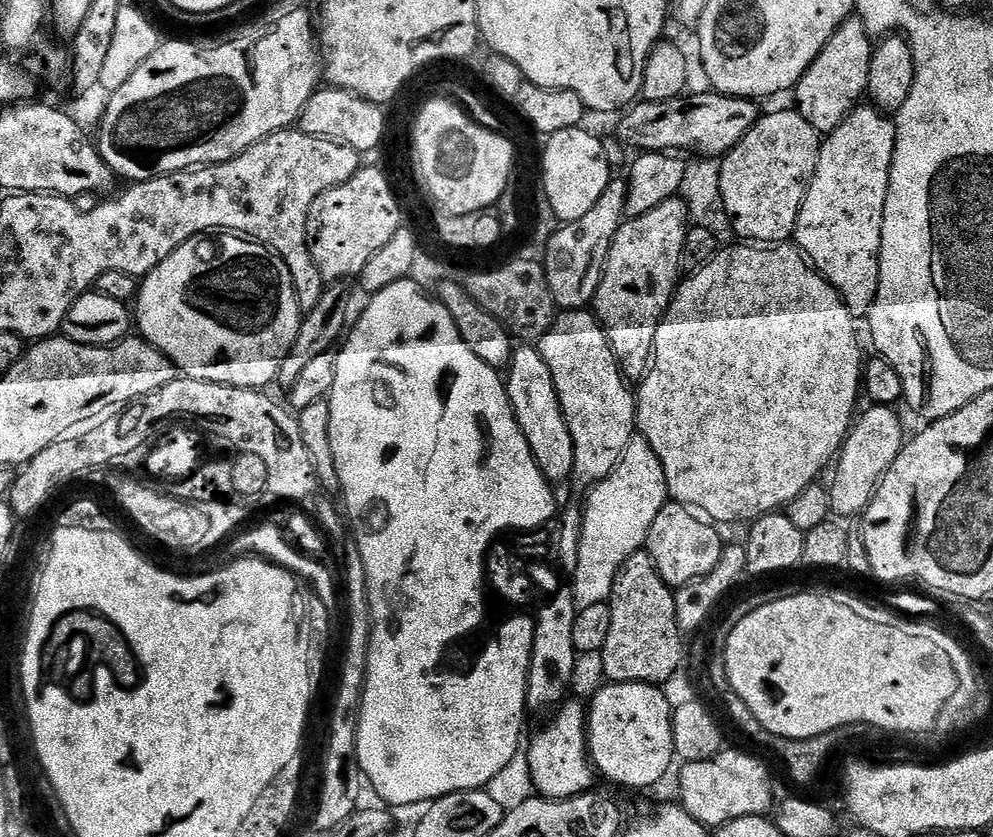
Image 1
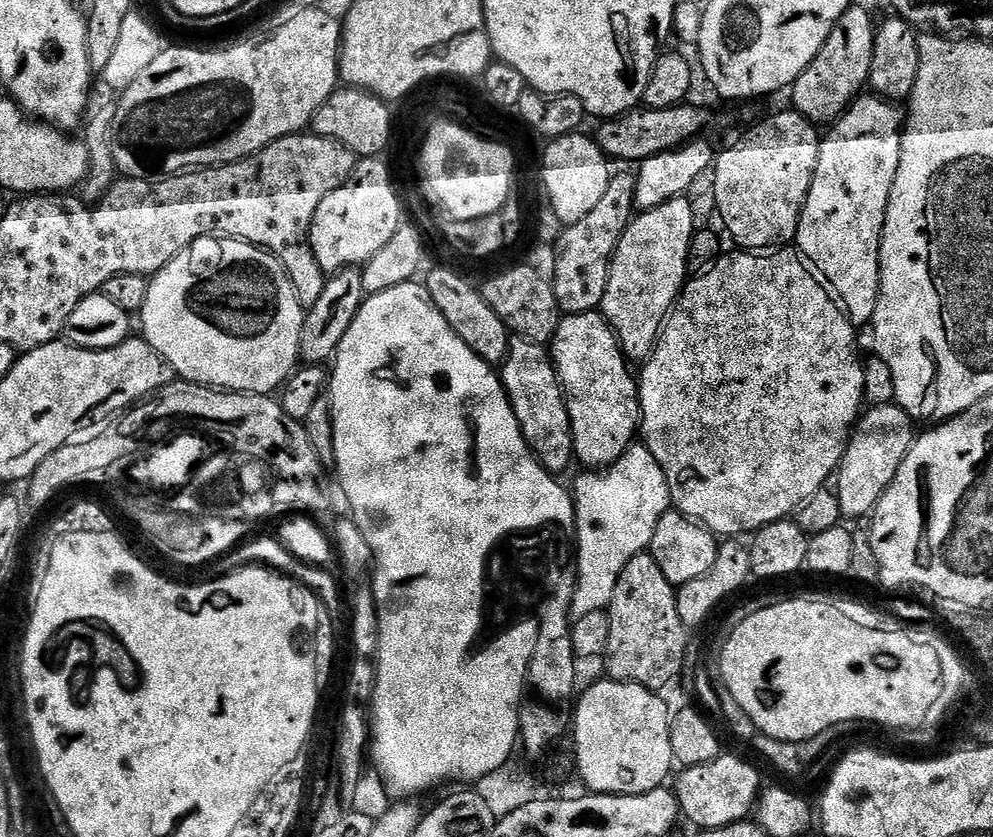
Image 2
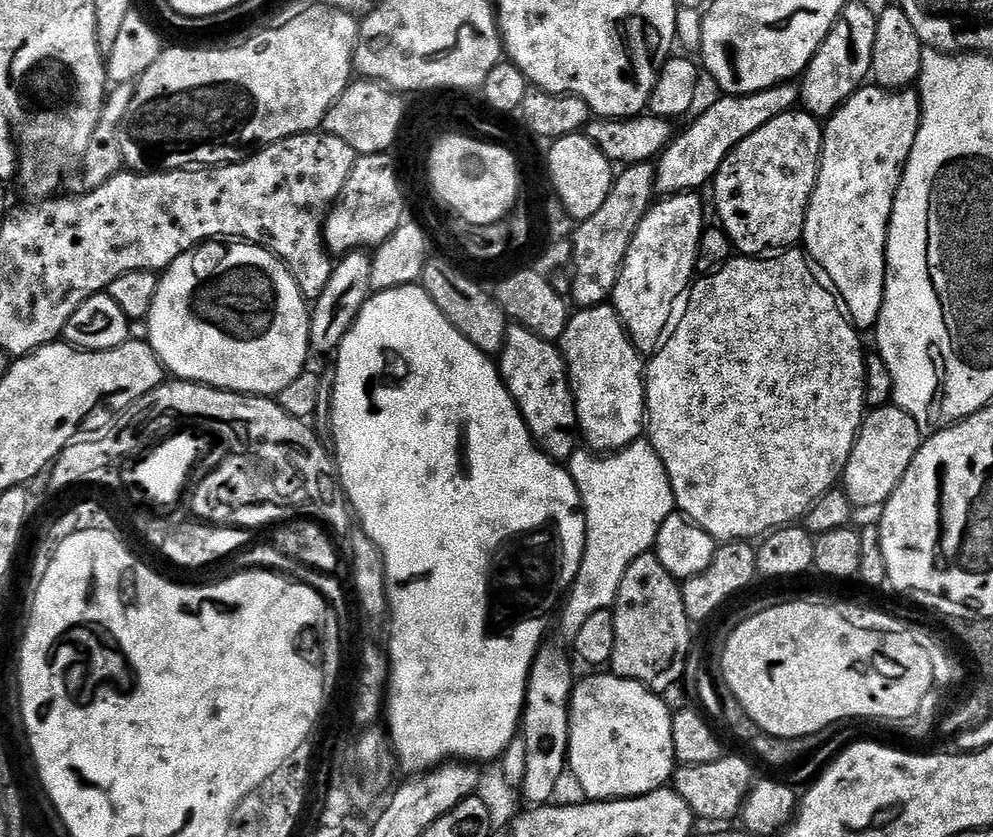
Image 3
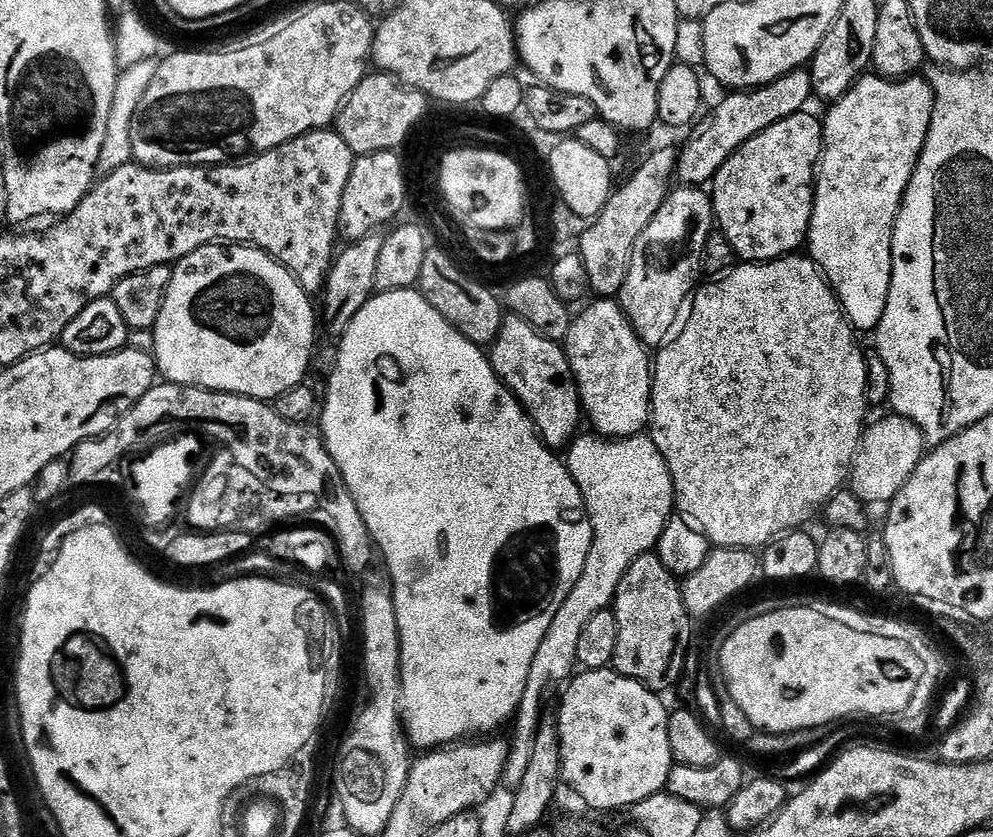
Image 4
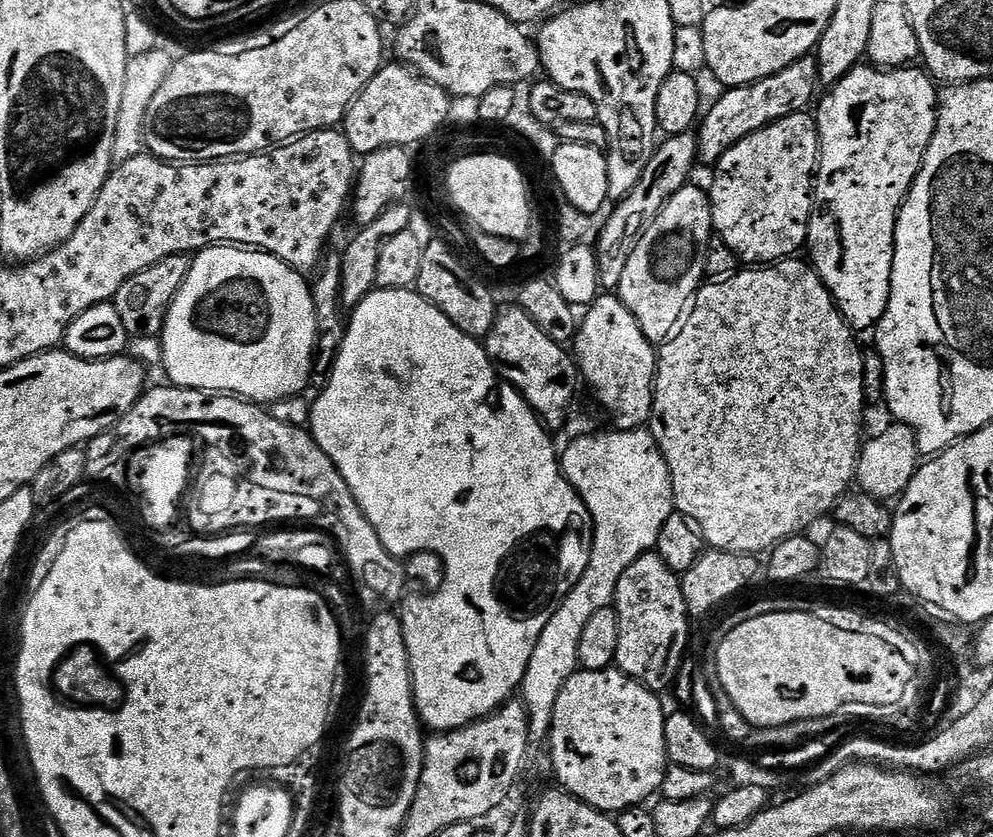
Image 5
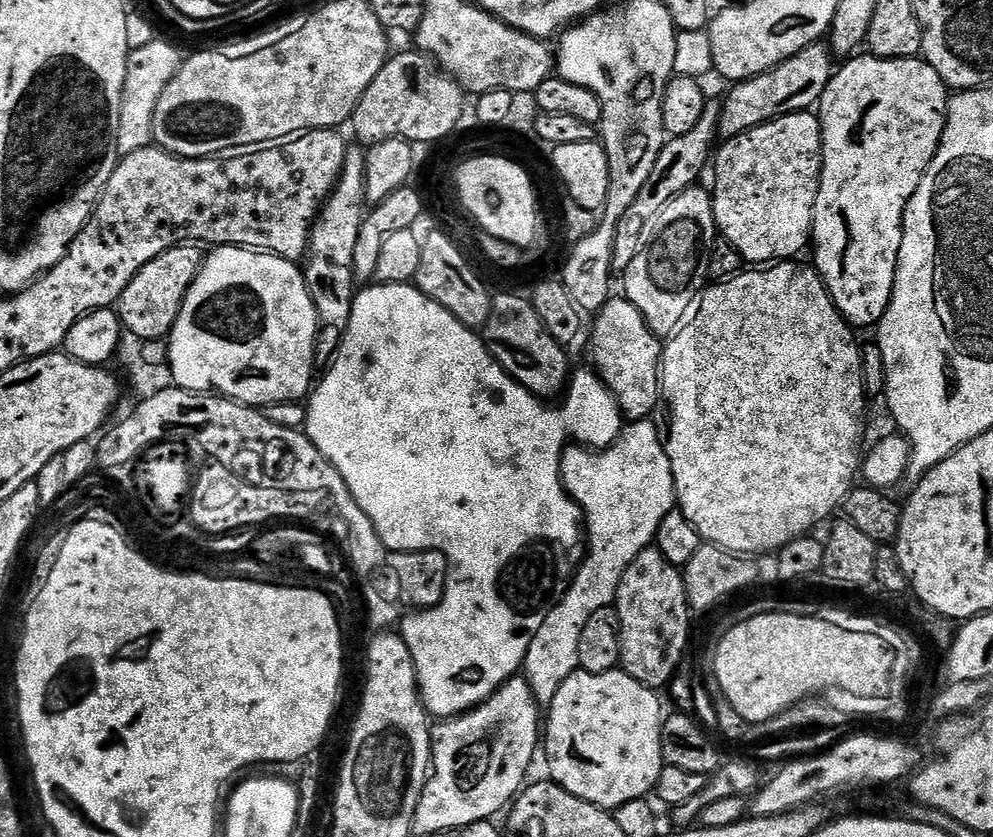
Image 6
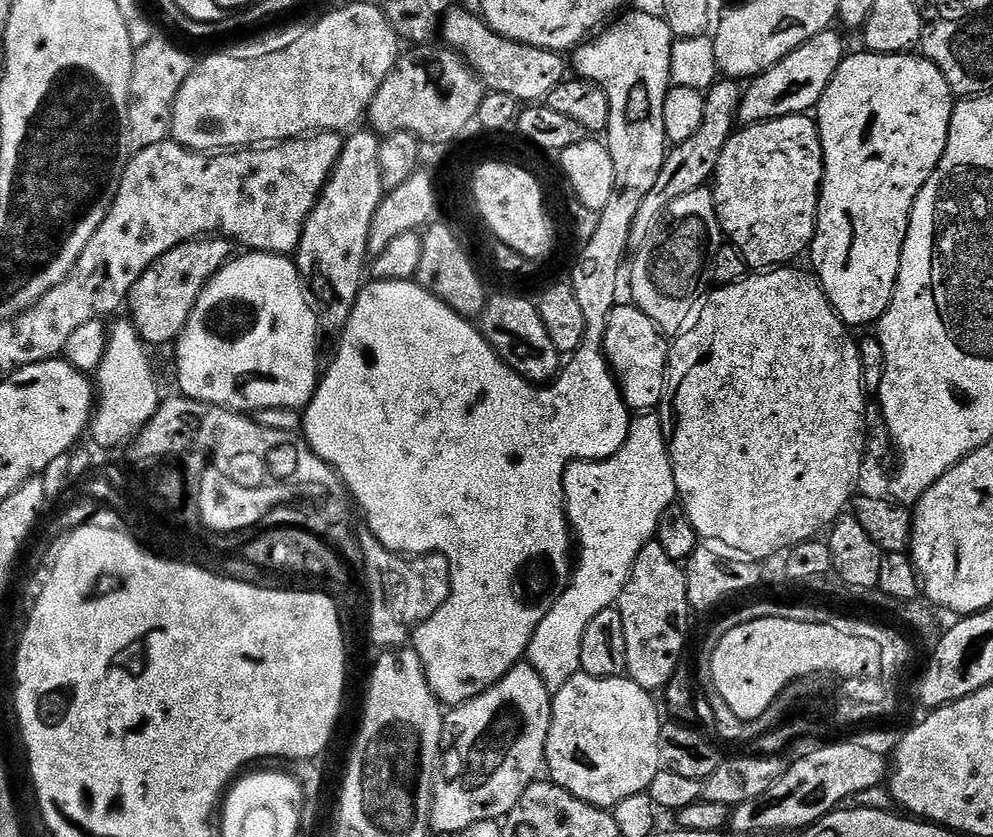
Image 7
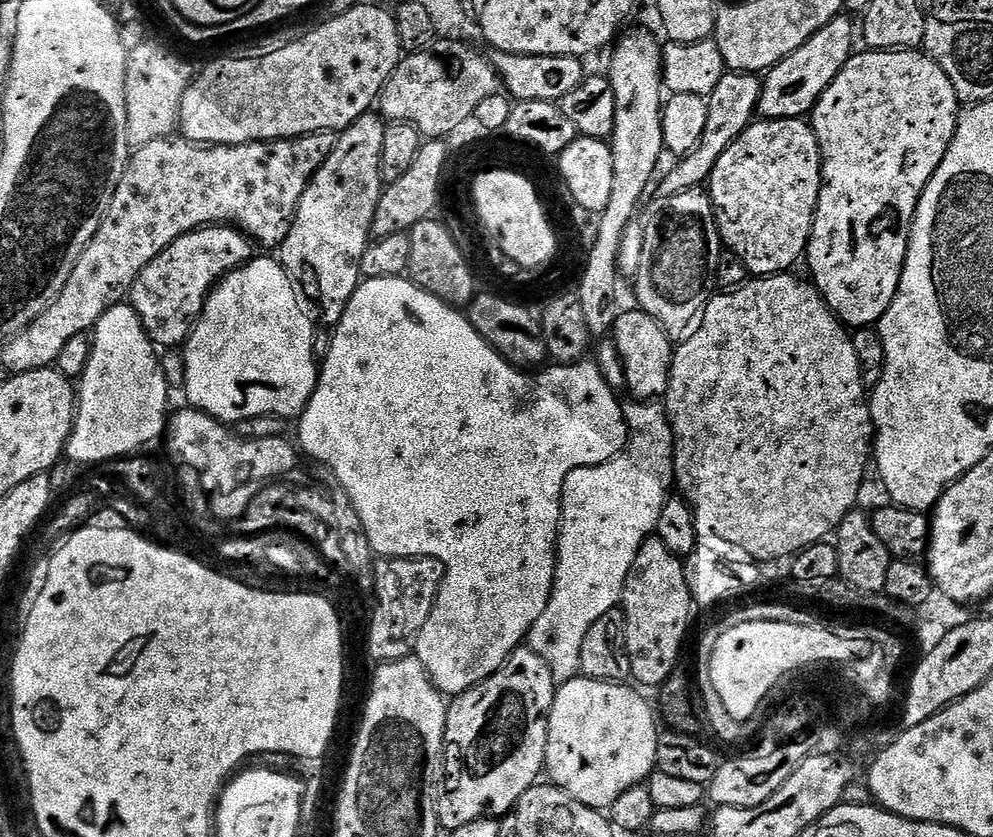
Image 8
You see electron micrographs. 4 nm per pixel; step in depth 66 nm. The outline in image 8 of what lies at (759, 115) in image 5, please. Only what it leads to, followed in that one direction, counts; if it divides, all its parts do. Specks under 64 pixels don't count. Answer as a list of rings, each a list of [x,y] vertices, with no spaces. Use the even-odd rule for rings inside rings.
[[[841,14],[836,16],[827,24],[822,26],[822,30],[818,30],[813,36],[802,46],[798,46],[798,50],[794,50],[794,54],[790,54],[782,62],[775,64],[773,68],[768,69],[762,80],[762,94],[760,95],[759,115],[766,120],[795,120],[804,118],[811,113],[816,107],[818,98],[830,86],[830,82],[834,82],[834,78],[838,78],[838,74],[842,70],[842,66],[846,66],[846,62],[854,55],[854,47],[852,43],[858,40],[858,32],[852,29],[852,24],[847,20],[847,15]]]

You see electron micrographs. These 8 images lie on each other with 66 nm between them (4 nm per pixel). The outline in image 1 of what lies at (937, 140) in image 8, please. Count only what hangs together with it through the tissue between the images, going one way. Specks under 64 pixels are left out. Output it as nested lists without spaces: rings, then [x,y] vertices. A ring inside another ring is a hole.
[[[871,106],[856,107],[842,122],[842,126],[838,126],[838,130],[823,137],[820,157],[812,181],[808,184],[796,223],[794,240],[800,251],[808,257],[812,267],[831,284],[832,289],[843,298],[850,314],[857,318],[867,317],[878,294],[882,222],[895,145],[896,121],[891,115]]]

